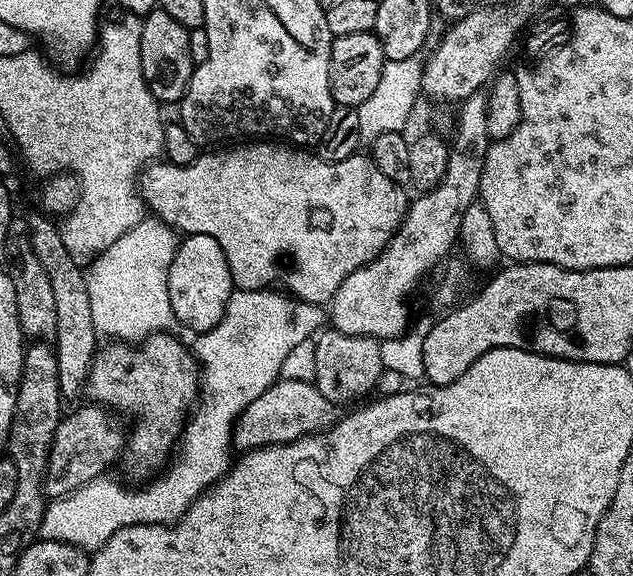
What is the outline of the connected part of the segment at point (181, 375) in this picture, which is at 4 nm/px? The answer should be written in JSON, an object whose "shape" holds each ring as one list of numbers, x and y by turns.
{"shape":[[171,332,152,333,139,343,105,344,108,346,105,349,103,346,92,358,92,369,88,372,86,393,92,396,89,398,95,404,107,407,117,414,133,413,136,416,136,422,132,429,130,425,130,436,126,441,126,458,128,457,130,468,137,469,140,473,148,473,147,475,155,474,169,460,184,422,188,420,190,410,197,404,200,391,200,366,196,364,193,350,189,346,187,349,178,338,172,336]]}

